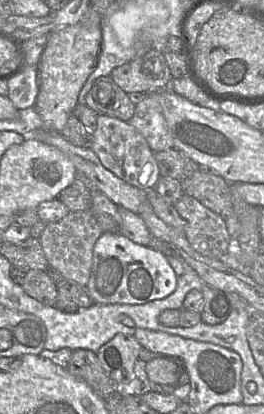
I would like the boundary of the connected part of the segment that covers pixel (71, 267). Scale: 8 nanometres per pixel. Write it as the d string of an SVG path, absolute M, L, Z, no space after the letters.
M75 211L58 222L48 223L39 240L49 265L66 280L86 287L92 267L93 249L103 233L91 211Z

